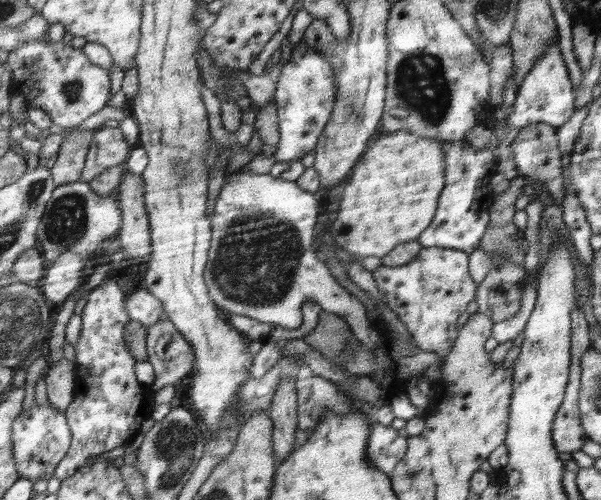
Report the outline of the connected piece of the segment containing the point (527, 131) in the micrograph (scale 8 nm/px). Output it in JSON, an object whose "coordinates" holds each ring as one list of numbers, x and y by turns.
{"coordinates":[[538,123,520,128,514,141,511,143,513,151,513,162,517,166,519,176,533,178,536,183,547,184,548,193,552,196,556,204,561,204,564,197,564,186,562,181,562,161,561,152,558,149,556,128,554,126]]}

